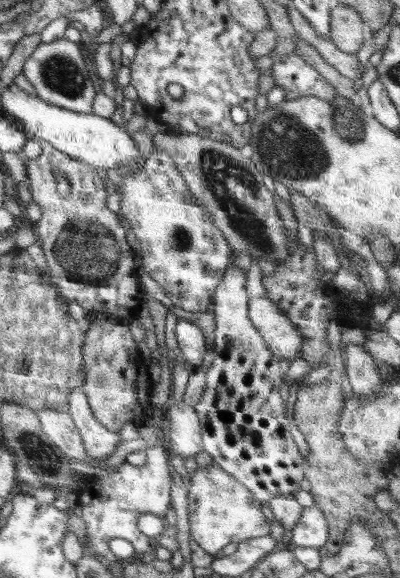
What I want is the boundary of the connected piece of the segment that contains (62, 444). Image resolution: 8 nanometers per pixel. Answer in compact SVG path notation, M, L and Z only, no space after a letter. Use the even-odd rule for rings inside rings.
M46 409L39 413L45 433L67 456L81 461L87 458L88 450L84 438L69 410Z

